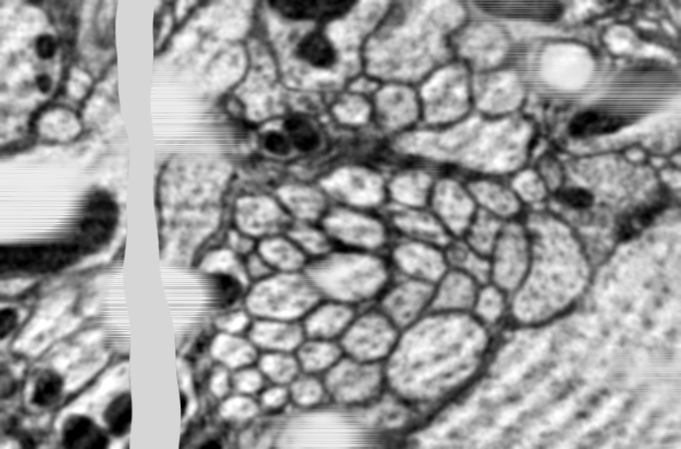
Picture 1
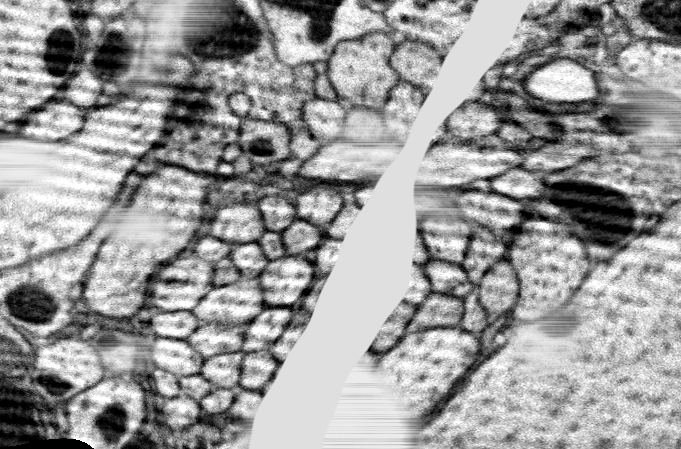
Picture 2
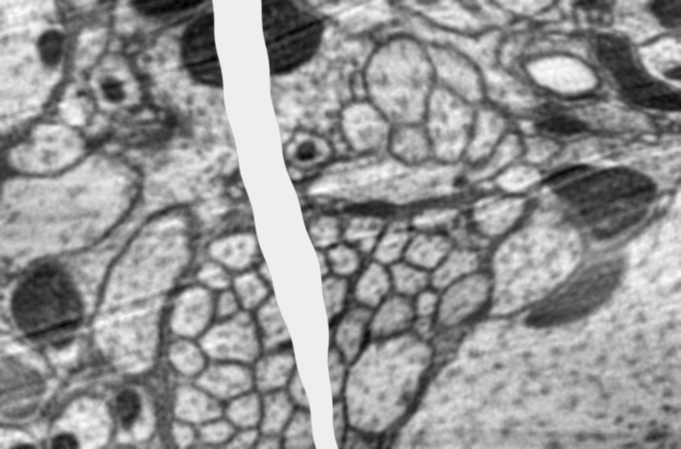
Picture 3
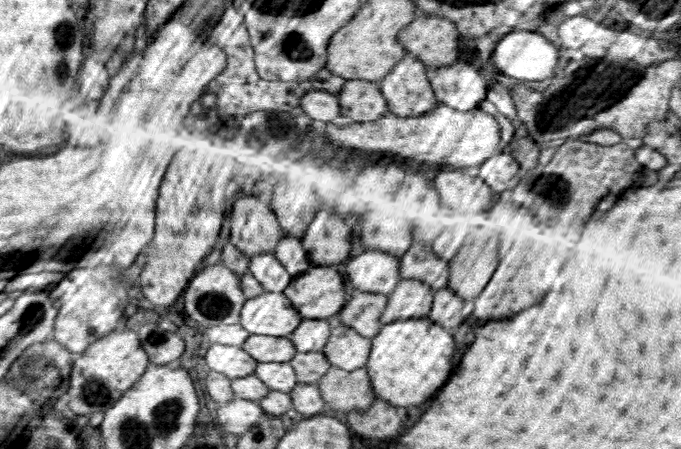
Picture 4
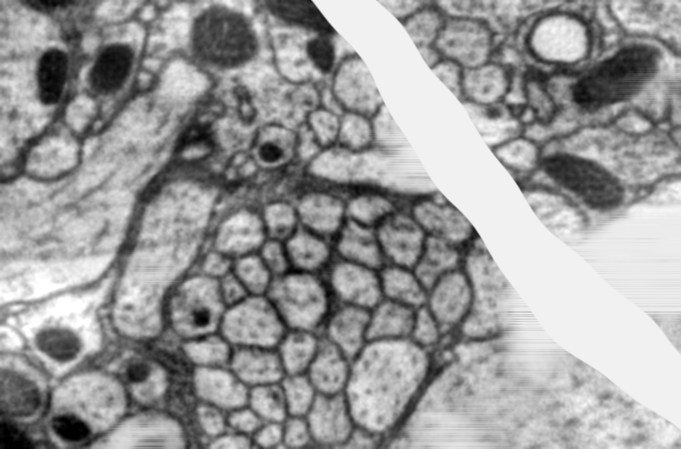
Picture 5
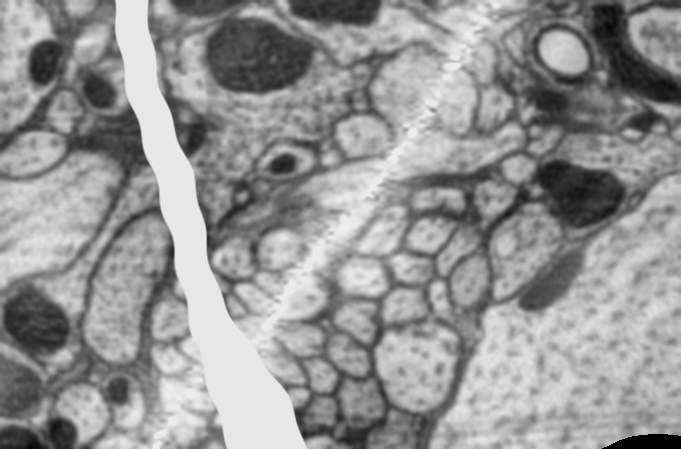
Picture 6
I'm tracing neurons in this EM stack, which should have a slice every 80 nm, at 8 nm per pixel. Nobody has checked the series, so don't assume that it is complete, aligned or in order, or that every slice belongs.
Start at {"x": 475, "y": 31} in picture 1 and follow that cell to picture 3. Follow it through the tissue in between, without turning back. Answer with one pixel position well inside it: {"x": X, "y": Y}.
{"x": 453, "y": 70}

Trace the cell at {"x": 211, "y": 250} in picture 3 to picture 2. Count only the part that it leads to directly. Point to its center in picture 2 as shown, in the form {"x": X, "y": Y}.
{"x": 240, "y": 224}

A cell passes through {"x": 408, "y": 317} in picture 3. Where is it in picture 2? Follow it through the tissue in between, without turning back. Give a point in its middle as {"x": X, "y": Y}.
{"x": 437, "y": 310}

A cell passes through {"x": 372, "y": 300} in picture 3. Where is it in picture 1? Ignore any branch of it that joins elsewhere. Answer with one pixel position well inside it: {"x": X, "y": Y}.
{"x": 420, "y": 259}

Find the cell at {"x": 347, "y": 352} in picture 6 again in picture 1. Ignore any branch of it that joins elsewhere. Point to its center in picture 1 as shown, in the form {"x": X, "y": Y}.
{"x": 370, "y": 341}

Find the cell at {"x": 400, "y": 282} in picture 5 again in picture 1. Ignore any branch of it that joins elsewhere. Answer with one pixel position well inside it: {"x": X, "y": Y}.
{"x": 461, "y": 256}

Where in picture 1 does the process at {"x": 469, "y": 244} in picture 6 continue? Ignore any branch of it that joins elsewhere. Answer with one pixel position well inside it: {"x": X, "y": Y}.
{"x": 487, "y": 224}

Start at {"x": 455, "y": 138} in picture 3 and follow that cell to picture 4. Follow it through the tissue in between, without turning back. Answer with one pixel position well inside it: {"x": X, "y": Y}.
{"x": 407, "y": 90}

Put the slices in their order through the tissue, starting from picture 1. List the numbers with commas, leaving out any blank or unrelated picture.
1, 4, 5, 2, 6, 3

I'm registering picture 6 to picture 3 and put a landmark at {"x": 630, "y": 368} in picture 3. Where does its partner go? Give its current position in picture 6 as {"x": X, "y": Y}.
{"x": 624, "y": 343}

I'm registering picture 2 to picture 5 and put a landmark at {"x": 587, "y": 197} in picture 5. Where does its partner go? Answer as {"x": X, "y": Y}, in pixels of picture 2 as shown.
{"x": 597, "y": 225}

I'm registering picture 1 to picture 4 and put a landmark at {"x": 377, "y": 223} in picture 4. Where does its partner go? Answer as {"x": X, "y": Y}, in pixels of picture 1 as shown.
{"x": 405, "y": 224}

